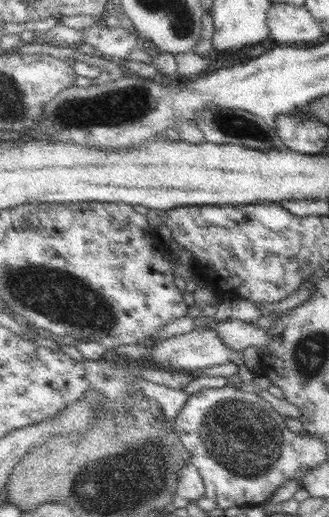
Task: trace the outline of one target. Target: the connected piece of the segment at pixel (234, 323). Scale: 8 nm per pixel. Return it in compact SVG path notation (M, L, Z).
M235 318L216 324L214 330L228 348L239 352L247 347L256 347L262 351L270 345L268 329Z

